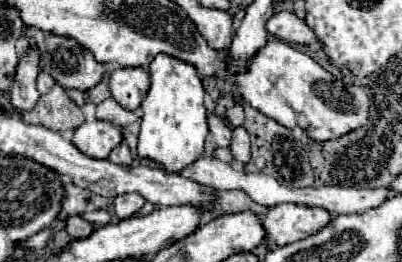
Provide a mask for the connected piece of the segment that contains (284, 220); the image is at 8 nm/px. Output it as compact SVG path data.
M285 203L269 209L263 219L263 227L267 229L267 241L275 245L287 245L319 233L329 225L329 221L331 213L327 213L327 209Z

